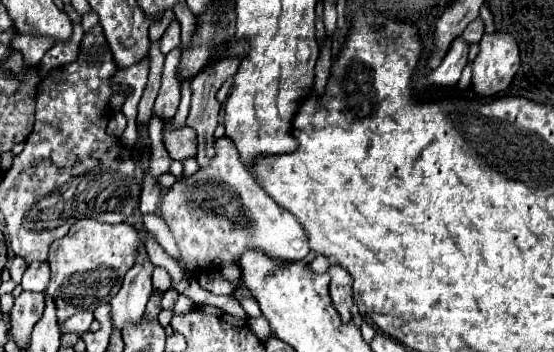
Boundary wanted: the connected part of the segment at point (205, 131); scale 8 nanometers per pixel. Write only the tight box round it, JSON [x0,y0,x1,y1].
[187,58,239,168]

